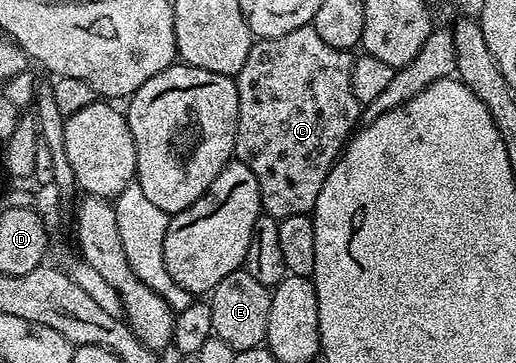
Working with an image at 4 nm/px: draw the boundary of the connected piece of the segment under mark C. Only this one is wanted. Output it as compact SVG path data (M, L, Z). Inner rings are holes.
M314 24L302 25L297 27L297 31L289 31L289 35L256 40L249 51L249 59L245 59L245 67L241 67L235 77L237 127L233 157L257 175L262 212L266 216L282 219L277 235L281 243L281 256L292 277L311 277L315 272L317 239L314 220L308 214L317 203L321 183L325 183L336 157L343 152L343 146L352 136L356 128L355 120L357 123L361 117L361 106L353 95L351 83L352 60L348 50L329 47L329 43L317 35Z

